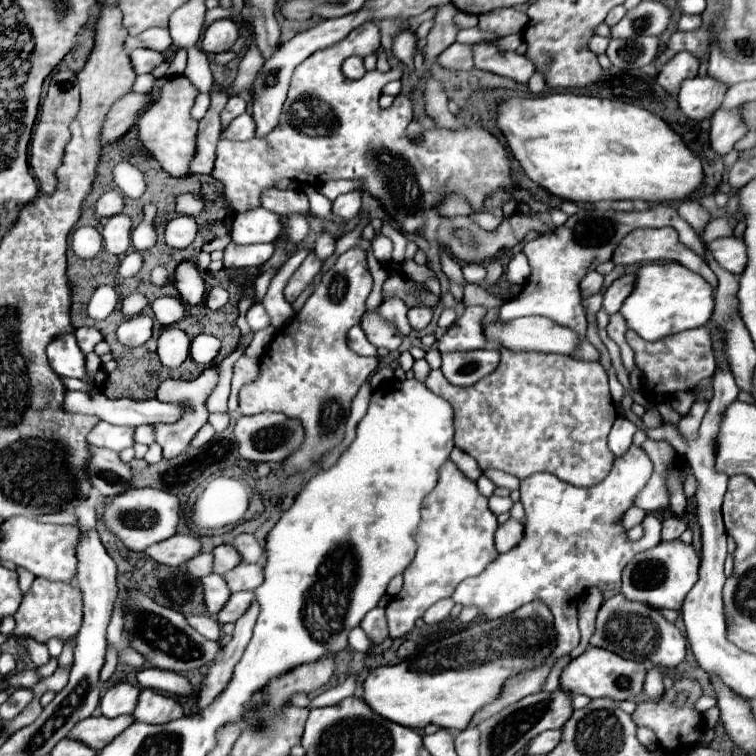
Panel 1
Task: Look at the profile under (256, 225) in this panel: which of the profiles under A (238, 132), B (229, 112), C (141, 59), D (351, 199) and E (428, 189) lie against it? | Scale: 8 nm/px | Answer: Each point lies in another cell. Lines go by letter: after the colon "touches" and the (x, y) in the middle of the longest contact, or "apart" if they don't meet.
A: apart
B: apart
C: apart
D: apart
E: touches (247, 210)

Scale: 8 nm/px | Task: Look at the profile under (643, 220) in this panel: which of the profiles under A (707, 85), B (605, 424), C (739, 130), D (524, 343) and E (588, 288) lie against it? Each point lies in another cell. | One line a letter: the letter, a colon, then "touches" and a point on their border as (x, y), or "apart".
A: apart
B: touches (583, 358)
C: apart
D: touches (552, 320)
E: touches (580, 281)

